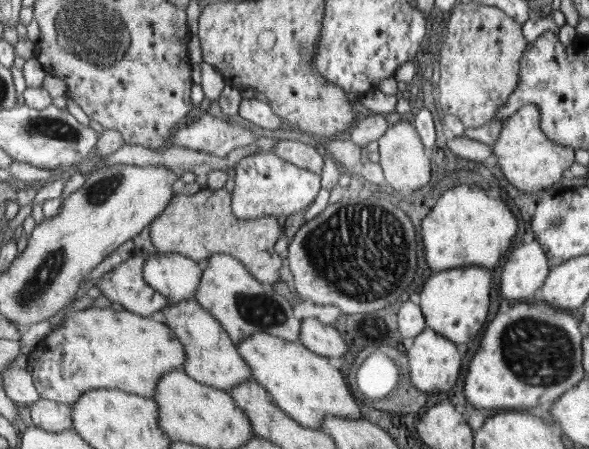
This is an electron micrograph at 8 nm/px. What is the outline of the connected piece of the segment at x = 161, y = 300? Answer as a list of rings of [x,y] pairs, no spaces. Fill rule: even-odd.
[[[138,253],[134,254],[103,274],[93,293],[104,295],[111,302],[118,302],[126,311],[150,317],[150,314],[163,310],[168,299],[142,280],[140,260],[144,258],[138,258]]]

